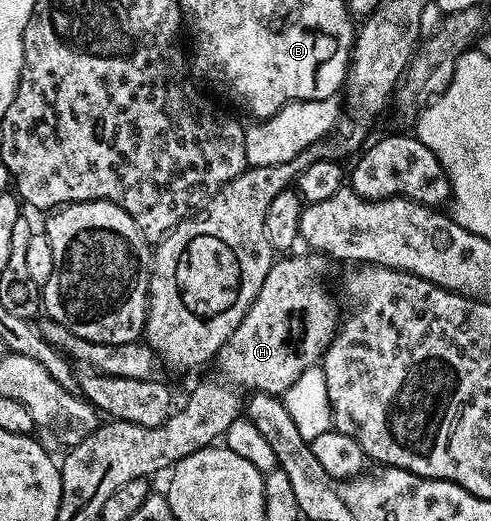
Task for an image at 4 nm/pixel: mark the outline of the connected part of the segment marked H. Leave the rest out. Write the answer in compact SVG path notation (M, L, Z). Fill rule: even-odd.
M305 252L295 258L282 256L271 266L256 300L248 308L244 320L228 336L228 340L218 349L216 363L222 378L230 386L239 386L245 392L285 395L286 389L293 384L309 366L315 365L330 347L330 342L338 333L340 314L334 298L322 287L322 277L326 274L327 259L317 252Z

